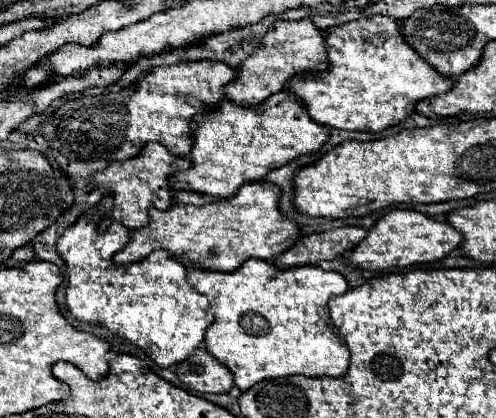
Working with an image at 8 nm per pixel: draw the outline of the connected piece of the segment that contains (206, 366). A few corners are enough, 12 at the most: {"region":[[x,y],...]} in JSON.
{"region":[[203,348],[177,366],[183,384],[197,392],[225,394],[229,368]]}

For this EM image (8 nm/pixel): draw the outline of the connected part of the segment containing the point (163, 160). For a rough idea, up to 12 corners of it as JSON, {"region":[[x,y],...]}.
{"region":[[161,144],[111,162],[89,180],[113,200],[111,222],[147,226],[147,208],[167,210],[167,176],[191,166]]}

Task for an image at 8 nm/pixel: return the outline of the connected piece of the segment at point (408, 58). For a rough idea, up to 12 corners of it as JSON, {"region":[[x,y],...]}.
{"region":[[383,14],[325,34],[287,90],[321,126],[381,132],[453,86]]}

